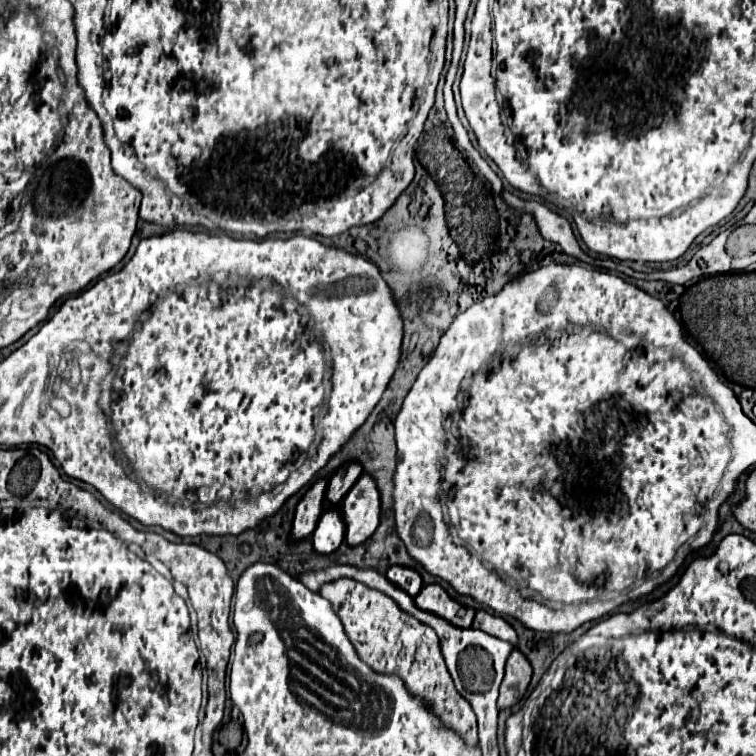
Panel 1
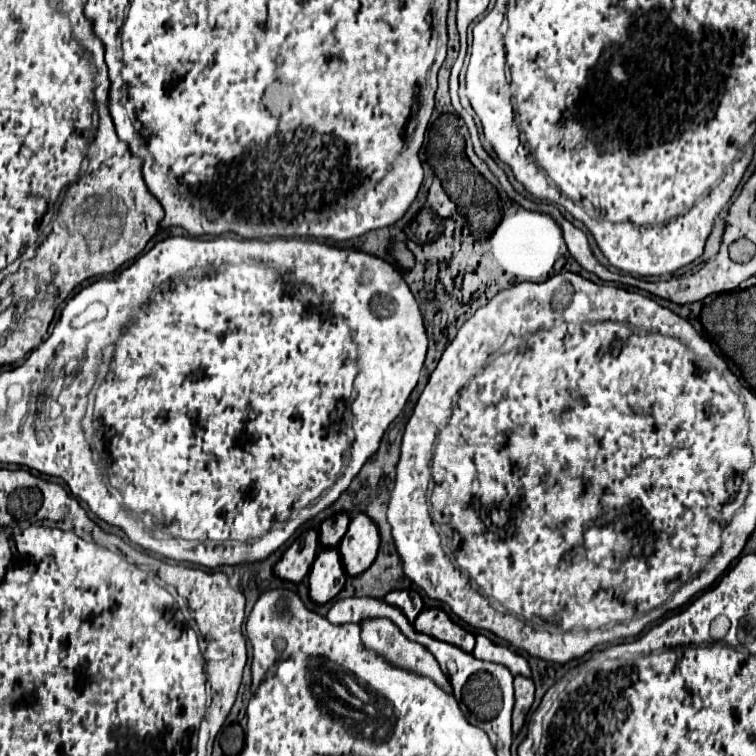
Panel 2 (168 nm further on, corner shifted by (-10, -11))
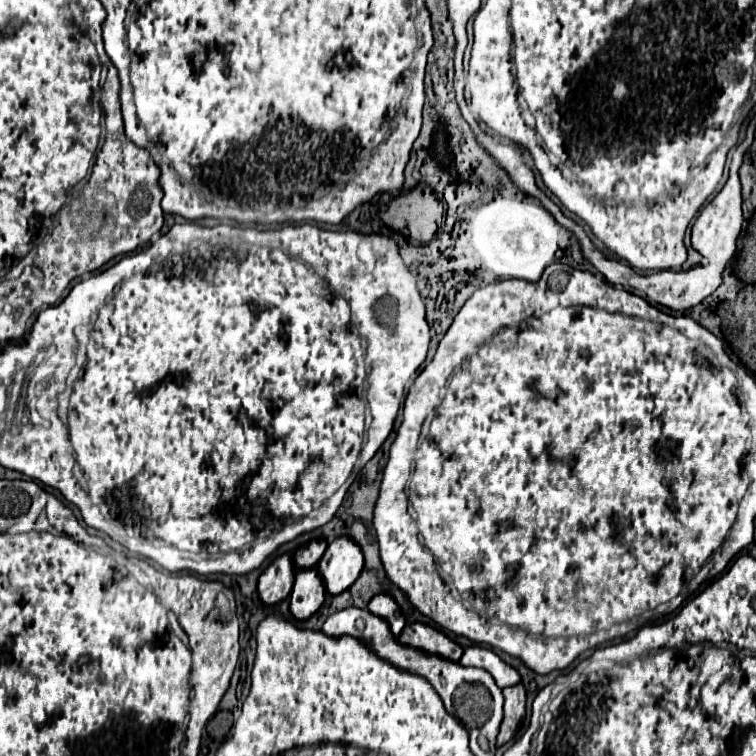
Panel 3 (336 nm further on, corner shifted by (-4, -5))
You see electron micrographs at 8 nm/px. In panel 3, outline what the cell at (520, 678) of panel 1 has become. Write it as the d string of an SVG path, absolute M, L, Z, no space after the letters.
M521 684L505 688L503 698L505 698L503 722L501 722L501 730L497 734L497 746L503 746L505 742L509 742L525 718L525 688Z

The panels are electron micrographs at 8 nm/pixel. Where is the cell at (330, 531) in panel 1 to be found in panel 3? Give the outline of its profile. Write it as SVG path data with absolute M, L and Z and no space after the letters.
M299 570L289 598L289 610L295 620L303 622L311 618L325 602L325 586L317 570Z

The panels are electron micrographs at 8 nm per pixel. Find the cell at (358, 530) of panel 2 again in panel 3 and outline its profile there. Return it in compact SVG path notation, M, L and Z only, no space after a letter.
M337 538L327 546L317 564L317 572L321 572L321 578L325 578L325 590L329 590L329 596L333 596L341 594L341 590L347 590L357 580L361 566L361 548L351 538Z

